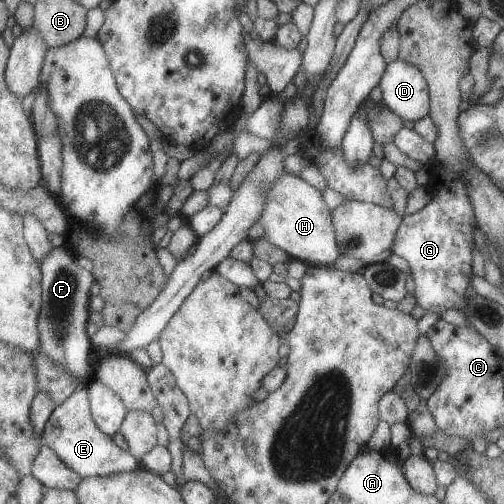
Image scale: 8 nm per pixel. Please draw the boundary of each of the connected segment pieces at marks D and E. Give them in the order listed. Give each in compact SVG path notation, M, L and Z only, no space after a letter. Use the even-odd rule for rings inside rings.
M397 58L388 62L378 87L382 104L402 120L415 122L428 115L427 83L415 66Z
M86 387L76 388L51 411L41 436L45 444L57 454L57 458L81 478L121 474L139 467L138 460L128 450L121 450L112 437L103 434L95 426L89 410Z

